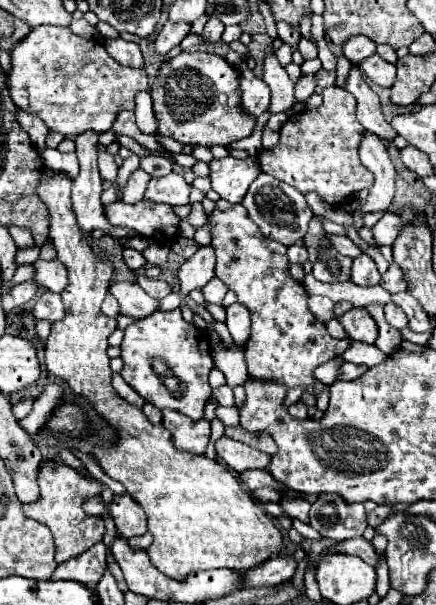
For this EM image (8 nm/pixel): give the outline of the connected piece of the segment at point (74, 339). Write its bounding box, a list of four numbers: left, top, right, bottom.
[38,174,282,582]

